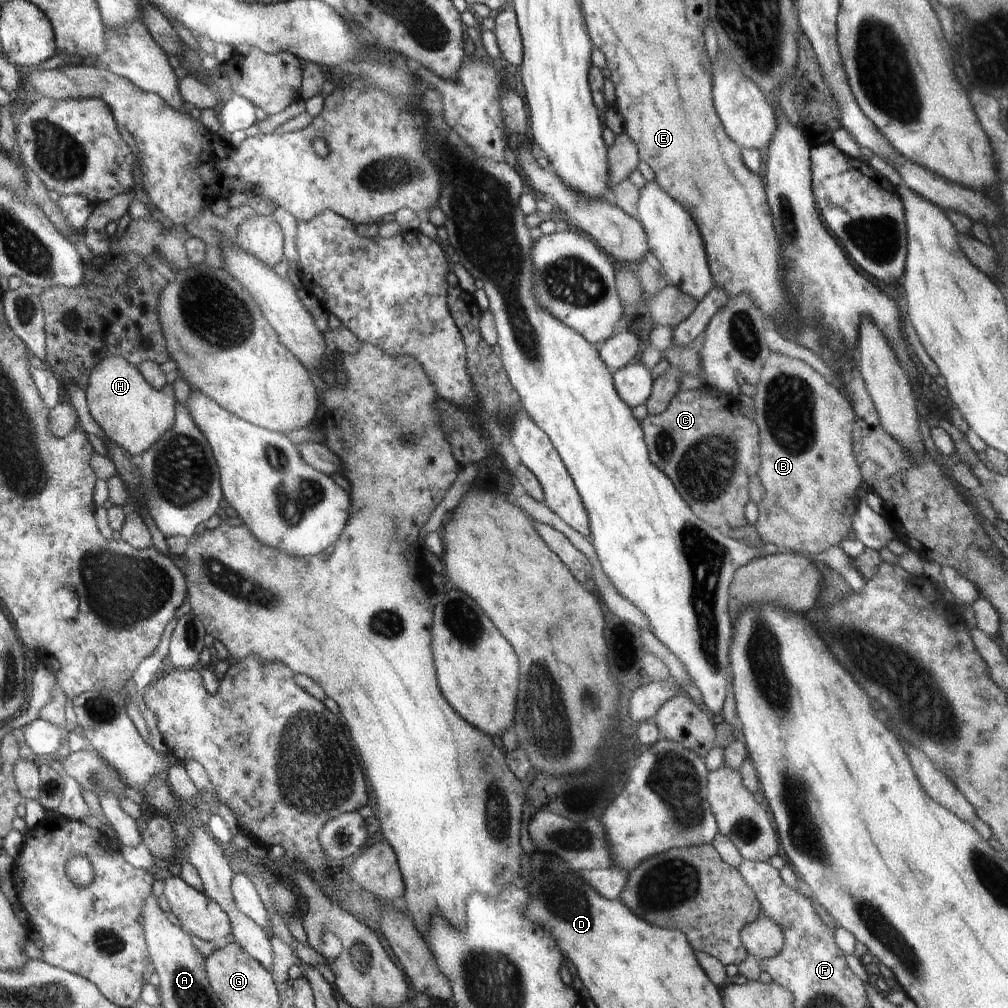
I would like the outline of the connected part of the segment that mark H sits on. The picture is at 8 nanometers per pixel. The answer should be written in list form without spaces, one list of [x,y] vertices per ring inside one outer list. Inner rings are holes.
[[[108,355],[100,360],[95,366],[95,370],[91,372],[90,382],[85,388],[85,395],[88,410],[96,424],[103,430],[106,438],[114,441],[130,455],[140,454],[142,456],[143,452],[155,446],[155,442],[166,431],[170,431],[175,426],[175,406],[177,401],[174,398],[172,385],[166,384],[164,388],[156,390],[146,382],[138,368],[130,364],[124,357]]]

